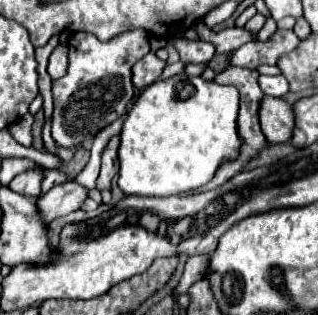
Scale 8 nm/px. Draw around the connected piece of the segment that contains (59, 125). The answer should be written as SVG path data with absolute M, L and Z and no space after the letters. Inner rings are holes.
M131 30L115 36L109 42L101 42L97 36L87 32L73 32L69 38L69 68L67 74L53 82L53 124L51 136L61 148L79 148L85 138L93 138L99 130L125 116L127 106L133 100L135 86L131 82L131 68L137 60L141 60L149 52L149 34L145 30Z

